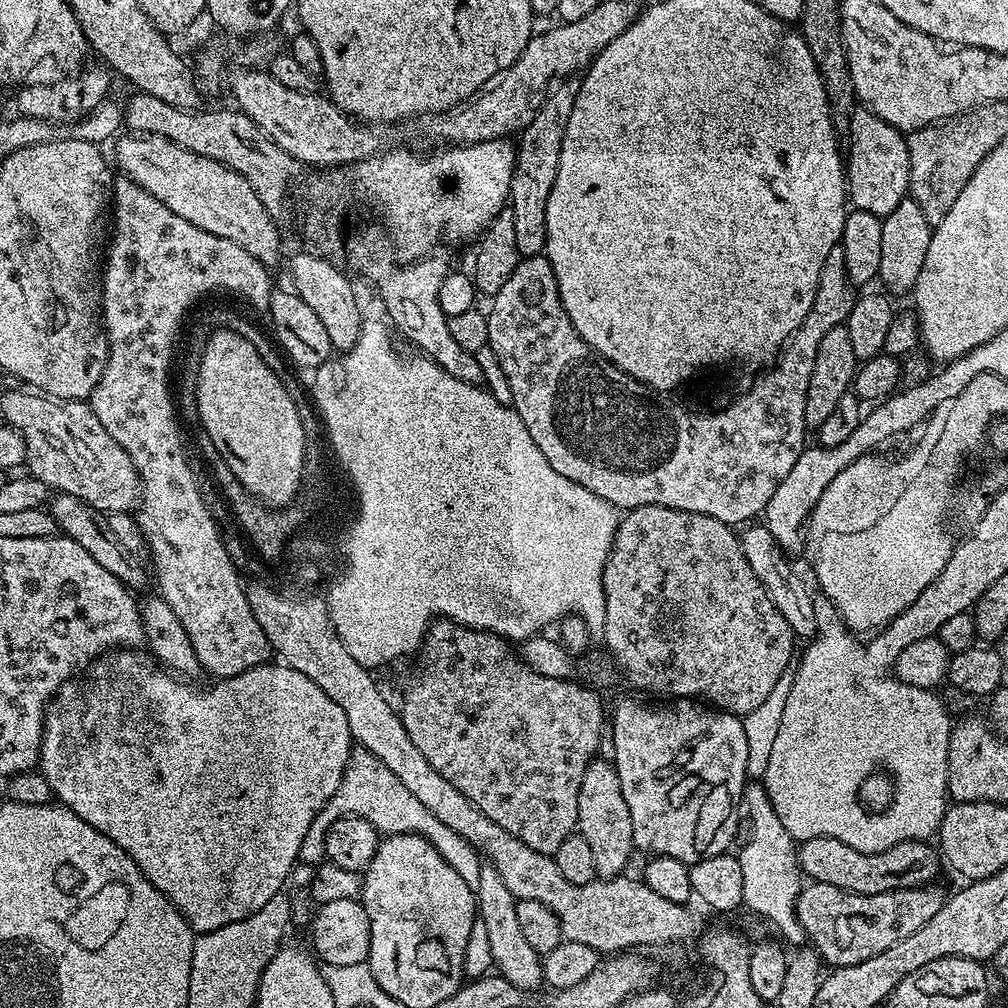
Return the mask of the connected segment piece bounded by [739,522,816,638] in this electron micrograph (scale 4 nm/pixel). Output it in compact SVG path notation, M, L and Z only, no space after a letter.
M756 522L745 527L739 533L739 537L742 554L746 554L746 562L750 562L750 570L754 570L754 578L758 578L758 582L762 582L766 594L770 594L770 602L774 602L774 606L778 606L782 618L786 618L786 622L792 627L793 637L815 637L815 615L812 612L814 596L808 593L807 586L794 573L788 572L791 570L792 564L784 557L787 556L785 549L780 547L774 534L770 534L770 530L763 523Z

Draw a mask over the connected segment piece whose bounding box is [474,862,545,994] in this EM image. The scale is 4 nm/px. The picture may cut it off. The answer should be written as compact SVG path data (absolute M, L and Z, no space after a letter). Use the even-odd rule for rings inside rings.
M481 863L478 886L474 891L478 918L486 922L486 934L490 937L490 954L495 971L526 994L532 994L535 988L543 989L544 962L541 953L536 952L530 942L526 942L526 934L522 934L522 926L518 926L517 899L510 894L510 890L506 890L506 882L502 882L502 874L498 874L493 864Z

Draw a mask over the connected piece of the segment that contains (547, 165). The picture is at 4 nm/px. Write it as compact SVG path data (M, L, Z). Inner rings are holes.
M561 79L544 97L542 106L530 121L530 126L526 126L523 132L519 133L518 143L515 145L516 165L510 178L508 195L510 206L514 210L514 231L521 257L539 256L544 252L546 202L550 198L550 190L558 174L562 138L566 134L566 122L570 122L570 110L574 110L574 98L579 89L579 79Z

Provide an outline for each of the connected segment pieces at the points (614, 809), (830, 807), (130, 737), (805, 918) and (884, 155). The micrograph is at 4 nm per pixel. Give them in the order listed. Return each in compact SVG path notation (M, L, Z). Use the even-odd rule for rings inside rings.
M593 758L582 774L582 786L578 790L578 835L586 838L590 851L594 854L596 875L602 880L611 880L621 875L634 853L630 806L622 798L622 782L618 782L615 763Z
M896 679L893 684L884 684L884 688L880 688L880 692L876 692L876 696L848 696L848 700L844 700L844 712L840 712L840 716L832 716L832 720L828 720L828 712L792 712L792 700L786 700L786 710L782 714L781 725L778 726L777 737L774 738L773 752L770 754L770 766L766 766L762 783L765 790L768 791L768 797L778 814L778 818L782 818L782 826L786 828L794 840L803 842L814 837L830 837L845 842L846 846L851 846L859 852L884 852L895 844L901 844L907 840L931 841L939 833L944 811L948 809L950 803L948 794L948 743L950 742L954 720L953 717L948 717L943 702L935 696L936 694L932 690L901 684ZM878 771L884 771L891 777L894 781L894 791L891 796L891 803L881 812L873 812L862 803L860 790L866 779Z
M109 650L96 657L87 668L83 669L82 674L66 681L61 688L56 691L55 696L48 702L48 707L44 713L44 734L40 737L40 750L38 753L38 771L44 776L46 782L51 788L51 795L55 797L64 807L69 808L74 814L78 814L78 818L82 818L86 822L90 822L90 826L94 826L102 834L106 834L113 840L123 852L130 857L135 864L142 870L149 882L165 898L175 906L181 914L188 919L189 926L192 927L193 933L213 932L222 926L230 926L230 922L238 922L242 918L246 918L250 914L254 914L258 910L262 910L262 906L266 906L266 902L270 902L274 897L281 895L284 883L288 880L288 875L292 872L292 867L296 864L296 859L300 856L300 847L304 844L304 839L308 836L308 831L313 831L316 823L316 815L323 810L328 799L334 794L334 790L338 788L338 782L342 780L342 774L346 770L346 762L348 756L354 747L354 741L350 734L350 726L346 714L342 714L342 706L338 706L338 702L334 702L334 698L330 698L324 691L314 682L310 682L310 678L306 678L306 674L298 674L298 670L288 667L283 662L265 662L254 666L250 670L246 670L237 676L230 676L221 679L213 688L195 688L195 683L185 682L183 679L177 678L173 673L165 670L155 659L149 658L140 650Z
M808 882L801 887L800 897L796 899L796 921L802 926L807 943L820 953L825 965L845 968L858 962L866 962L866 958L874 958L874 954L882 954L882 950L890 950L894 942L902 942L902 938L910 938L914 930L922 930L938 910L942 910L946 892L937 886L923 888L895 888L882 894L858 894L847 892L838 886L830 886L826 882Z
M857 110L848 120L846 136L847 139L852 139L849 144L846 144L846 183L851 207L855 211L869 212L881 218L888 216L894 210L894 206L898 206L898 202L902 202L909 195L910 162L905 133L899 128L890 126L885 120L875 116L873 112Z

